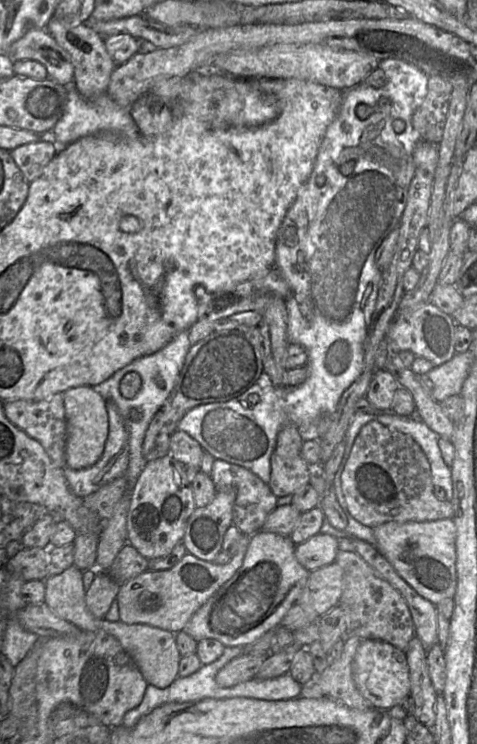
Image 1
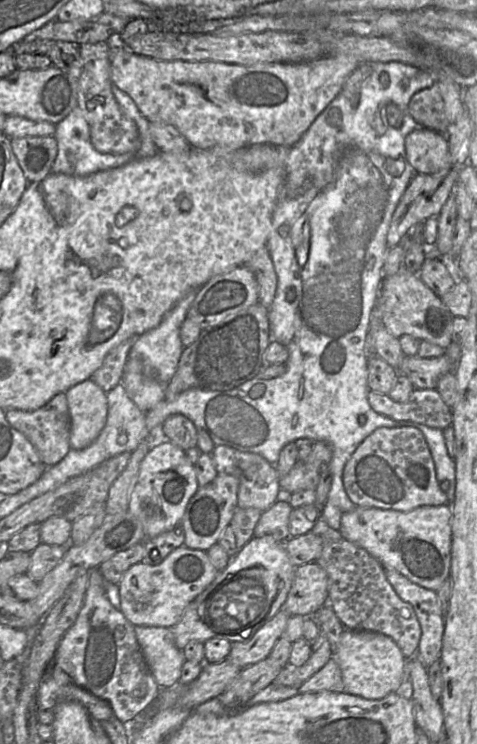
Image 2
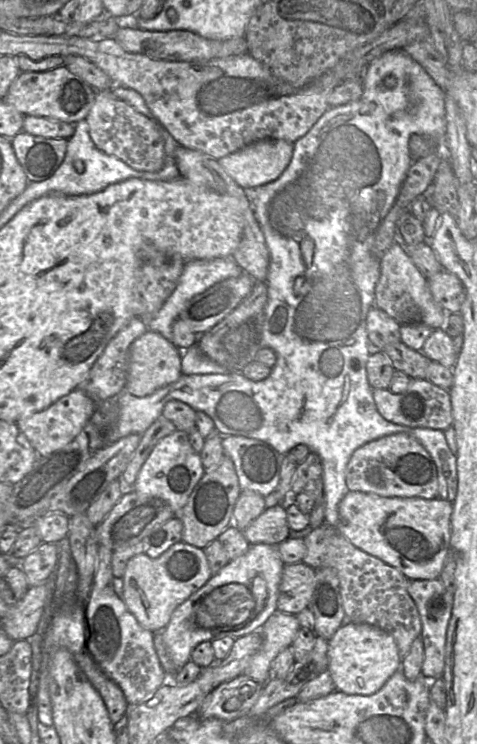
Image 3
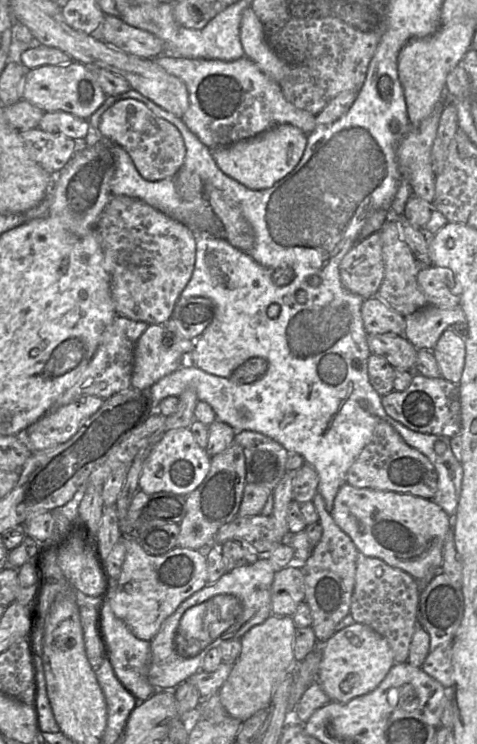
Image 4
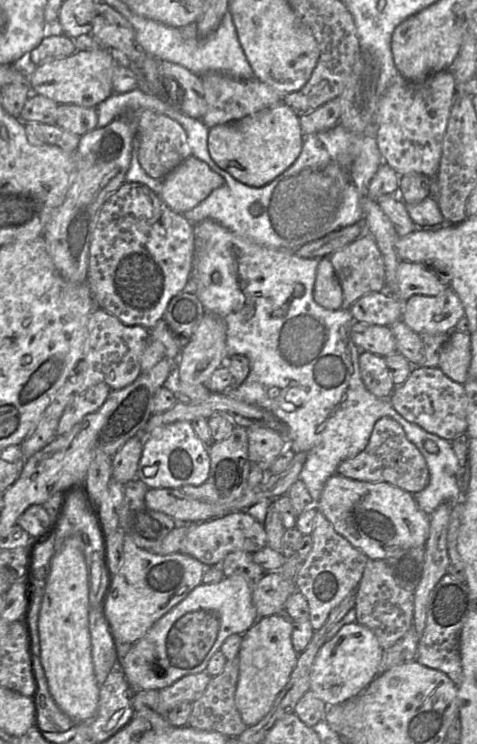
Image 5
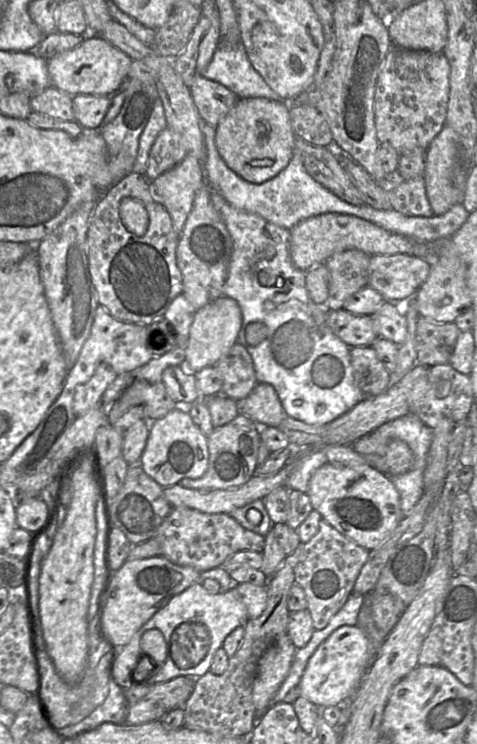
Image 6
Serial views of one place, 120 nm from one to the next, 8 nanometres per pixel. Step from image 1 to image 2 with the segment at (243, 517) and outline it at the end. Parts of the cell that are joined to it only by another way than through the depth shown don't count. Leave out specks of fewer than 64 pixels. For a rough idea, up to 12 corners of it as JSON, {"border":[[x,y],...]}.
{"border":[[223,445],[218,474],[239,479],[236,505],[263,512],[277,501],[275,465]]}

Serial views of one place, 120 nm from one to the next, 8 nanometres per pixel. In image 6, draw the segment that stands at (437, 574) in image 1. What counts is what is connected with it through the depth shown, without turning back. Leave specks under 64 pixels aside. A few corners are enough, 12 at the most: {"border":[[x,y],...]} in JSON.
{"border":[[325,463],[307,494],[369,551],[403,518],[396,487],[370,465]]}

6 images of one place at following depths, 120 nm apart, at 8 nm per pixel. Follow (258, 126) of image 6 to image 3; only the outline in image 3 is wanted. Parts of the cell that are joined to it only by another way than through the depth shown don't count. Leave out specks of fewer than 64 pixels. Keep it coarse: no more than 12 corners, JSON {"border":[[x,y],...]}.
{"border":[[265,139],[216,160],[243,189],[275,181],[294,143]]}

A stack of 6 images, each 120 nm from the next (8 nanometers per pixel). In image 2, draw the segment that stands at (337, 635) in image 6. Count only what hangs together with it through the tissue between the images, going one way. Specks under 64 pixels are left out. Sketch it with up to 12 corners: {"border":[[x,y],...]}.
{"border":[[344,629],[333,657],[344,692],[395,692],[406,658],[390,637]]}

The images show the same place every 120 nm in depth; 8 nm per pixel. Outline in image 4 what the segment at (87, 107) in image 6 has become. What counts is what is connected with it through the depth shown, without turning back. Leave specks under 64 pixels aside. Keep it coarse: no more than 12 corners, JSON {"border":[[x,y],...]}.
{"border":[[64,111],[45,112],[38,127],[84,138],[89,122]]}

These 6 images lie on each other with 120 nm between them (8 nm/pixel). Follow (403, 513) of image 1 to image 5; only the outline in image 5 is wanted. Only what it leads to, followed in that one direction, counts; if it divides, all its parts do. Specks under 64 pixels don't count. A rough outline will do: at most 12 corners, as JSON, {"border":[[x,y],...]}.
{"border":[[377,420],[366,448],[337,473],[411,494],[430,480],[402,426]]}

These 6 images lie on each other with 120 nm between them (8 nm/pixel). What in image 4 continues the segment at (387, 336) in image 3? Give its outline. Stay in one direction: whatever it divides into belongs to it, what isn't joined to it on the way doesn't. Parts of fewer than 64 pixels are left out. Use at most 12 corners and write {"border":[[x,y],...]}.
{"border":[[378,296],[364,299],[367,334],[403,335],[405,317]]}

